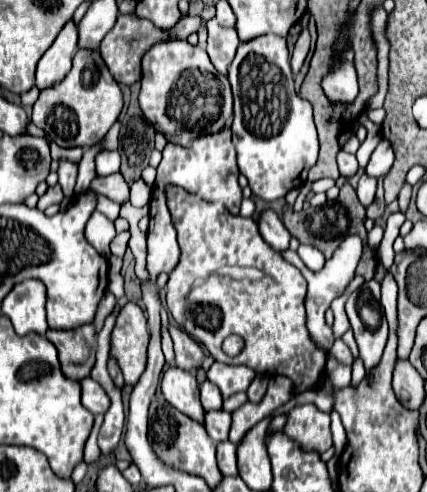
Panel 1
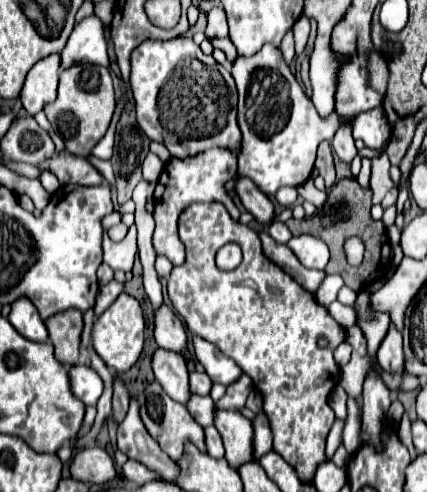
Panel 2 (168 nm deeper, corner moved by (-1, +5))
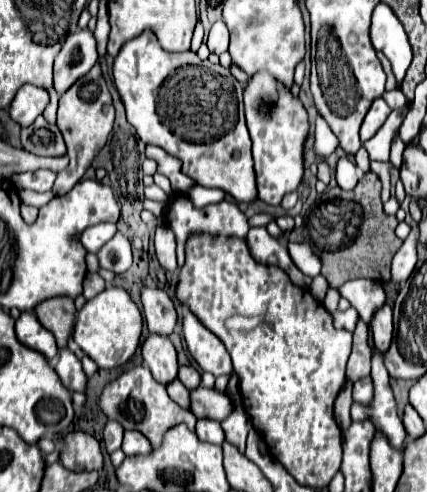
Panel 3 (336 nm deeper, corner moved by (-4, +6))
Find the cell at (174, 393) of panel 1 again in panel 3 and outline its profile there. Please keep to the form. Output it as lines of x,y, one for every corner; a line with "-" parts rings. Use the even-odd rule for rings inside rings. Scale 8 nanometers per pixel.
151,333
141,345
141,355
143,355
143,363
151,369
153,377
159,383
167,385
177,377
177,369
179,369
177,351
169,341
169,337

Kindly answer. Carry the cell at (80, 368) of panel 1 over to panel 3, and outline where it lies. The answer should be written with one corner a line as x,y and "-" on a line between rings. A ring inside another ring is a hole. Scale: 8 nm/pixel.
51,297
49,301
41,301
37,309
33,309
39,323
55,335
57,347
67,347
67,341
71,339
73,325
75,325
75,305
71,297

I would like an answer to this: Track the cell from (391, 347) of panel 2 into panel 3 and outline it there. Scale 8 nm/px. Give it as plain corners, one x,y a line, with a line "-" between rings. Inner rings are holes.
381,305
371,319
373,341
379,351
387,351
393,339
393,311
389,305

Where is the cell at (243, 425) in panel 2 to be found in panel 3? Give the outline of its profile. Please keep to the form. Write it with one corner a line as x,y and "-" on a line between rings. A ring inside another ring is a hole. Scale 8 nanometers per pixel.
199,385
197,389
191,389
189,395
191,395
189,409
191,413
195,413
195,417
209,417
209,419
223,421
233,409
231,399
225,393
207,389
203,385

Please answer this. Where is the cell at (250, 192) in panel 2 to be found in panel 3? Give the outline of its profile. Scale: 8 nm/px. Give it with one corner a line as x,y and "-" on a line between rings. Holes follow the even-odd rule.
145,31
139,37
127,41
113,61
113,83
119,91
119,97
125,105
127,121
135,129
135,135
143,143
157,145
167,153
175,155
183,163
183,173
189,175
197,185
219,187
225,193
233,195
237,201
257,199
253,157
251,157
251,139
243,115
243,87
231,75
229,69
201,61
195,53
169,53
161,49
157,37

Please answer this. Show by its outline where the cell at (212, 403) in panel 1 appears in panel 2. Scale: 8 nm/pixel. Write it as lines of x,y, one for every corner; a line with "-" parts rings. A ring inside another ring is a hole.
192,372
190,374
190,390
192,390
192,394
208,396
212,390
212,382
210,382
208,374
206,372

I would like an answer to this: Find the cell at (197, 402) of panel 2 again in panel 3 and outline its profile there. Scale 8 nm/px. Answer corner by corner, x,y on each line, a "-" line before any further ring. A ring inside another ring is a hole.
175,379
167,385
167,393
177,405
181,405
183,409
189,409
189,389
185,385
181,385
179,379

